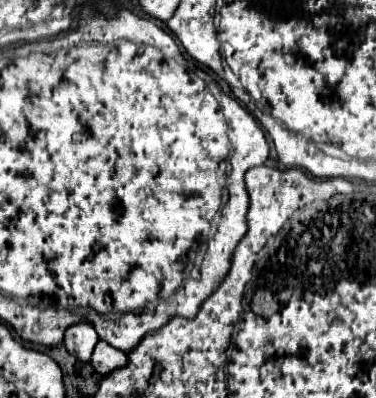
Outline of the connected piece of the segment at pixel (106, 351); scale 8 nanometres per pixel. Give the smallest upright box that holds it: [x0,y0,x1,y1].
[91,340,127,374]

